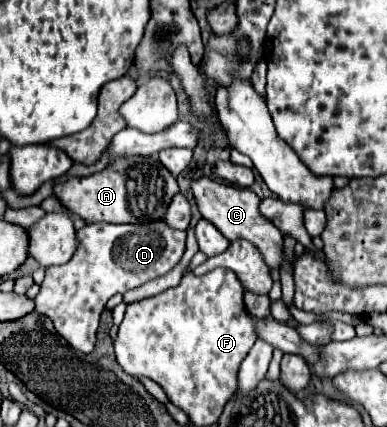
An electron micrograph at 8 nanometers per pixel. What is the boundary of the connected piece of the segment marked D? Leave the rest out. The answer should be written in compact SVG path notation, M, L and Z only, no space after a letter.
M151 220L147 224L87 224L81 230L77 230L77 250L71 256L71 260L63 266L49 266L45 280L41 284L41 290L47 292L47 316L53 320L55 330L79 352L91 352L95 348L95 334L99 328L99 316L107 304L107 300L113 294L123 294L131 288L137 288L145 284L147 280L159 278L167 272L171 272L183 252L185 252L185 232L167 228L163 220Z

